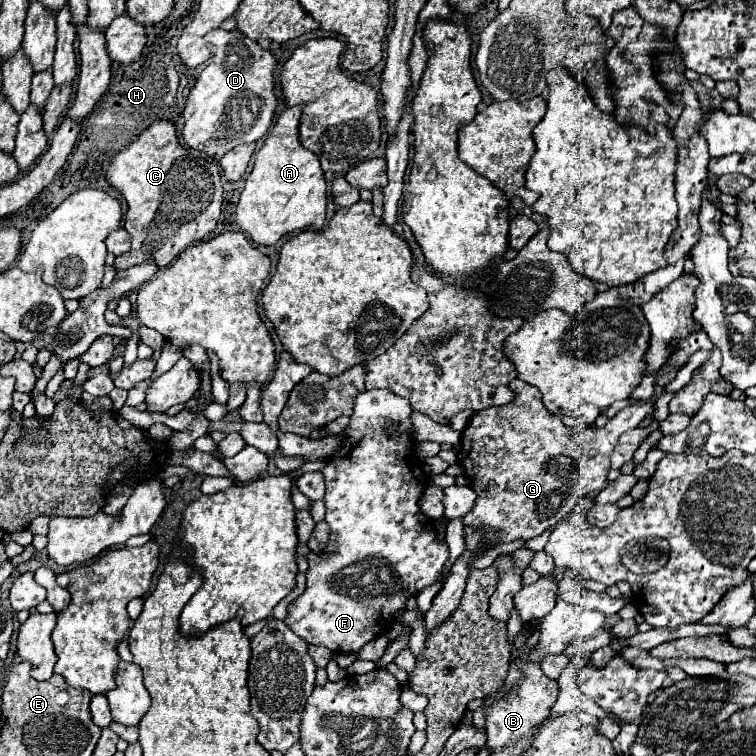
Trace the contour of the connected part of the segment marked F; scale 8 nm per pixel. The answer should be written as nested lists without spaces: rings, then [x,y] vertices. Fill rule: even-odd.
[[[365,390],[363,394],[359,394],[357,402],[355,402],[355,410],[353,410],[353,416],[351,416],[351,424],[337,436],[341,440],[339,444],[339,450],[327,458],[327,466],[321,470],[321,474],[325,476],[325,482],[327,482],[327,492],[325,492],[325,522],[329,526],[329,542],[323,550],[323,554],[315,554],[315,552],[309,552],[307,556],[307,562],[309,562],[309,568],[307,568],[307,586],[305,586],[305,592],[301,596],[297,596],[289,606],[287,606],[287,618],[285,618],[285,624],[297,634],[301,636],[305,642],[309,644],[319,644],[319,646],[325,646],[333,652],[359,652],[367,642],[371,642],[373,638],[385,634],[391,624],[395,624],[395,614],[405,608],[405,602],[409,596],[421,592],[425,586],[431,586],[433,582],[437,582],[441,578],[441,570],[449,558],[449,550],[447,550],[447,544],[441,540],[435,538],[435,526],[429,526],[429,518],[421,512],[419,508],[419,498],[423,494],[423,490],[427,488],[429,484],[429,476],[423,472],[423,464],[421,460],[415,456],[415,442],[411,438],[411,404],[405,400],[405,398],[399,398],[397,394],[393,394],[391,390]],[[387,428],[397,428],[397,434],[389,434]],[[367,558],[371,558],[371,564],[359,564],[359,562],[365,562]]]

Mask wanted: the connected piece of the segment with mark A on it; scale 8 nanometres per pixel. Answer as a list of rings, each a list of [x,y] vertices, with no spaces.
[[[301,106],[287,108],[279,114],[265,144],[255,154],[255,166],[245,180],[245,188],[237,202],[235,222],[249,234],[255,244],[273,246],[285,234],[295,230],[321,230],[325,224],[327,184],[315,154],[305,150],[297,136]]]

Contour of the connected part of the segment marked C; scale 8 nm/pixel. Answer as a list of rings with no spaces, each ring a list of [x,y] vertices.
[[[167,120],[153,122],[145,132],[137,136],[135,142],[121,150],[111,160],[105,178],[127,200],[127,216],[123,220],[123,228],[131,234],[131,250],[115,258],[113,266],[117,270],[125,270],[143,262],[155,262],[157,268],[165,268],[179,256],[181,250],[187,250],[191,244],[201,242],[211,230],[215,230],[223,202],[219,164],[203,152],[181,146],[175,134],[175,126]]]

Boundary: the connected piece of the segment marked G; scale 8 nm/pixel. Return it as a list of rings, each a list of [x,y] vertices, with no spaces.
[[[513,380],[511,390],[515,392],[515,400],[505,406],[491,406],[485,410],[479,410],[471,416],[469,426],[461,434],[461,446],[457,452],[457,462],[461,464],[465,476],[469,478],[477,502],[475,506],[465,514],[463,522],[473,528],[483,528],[487,534],[485,538],[491,542],[507,544],[513,540],[529,540],[539,536],[545,530],[553,530],[563,518],[569,516],[569,512],[575,508],[579,498],[599,492],[607,480],[607,474],[611,470],[611,452],[619,440],[619,436],[627,430],[633,430],[639,426],[645,416],[655,412],[657,394],[647,398],[643,404],[633,404],[617,412],[603,428],[585,428],[585,430],[569,430],[555,414],[551,414],[541,398],[539,390],[535,386],[527,386],[527,382]]]

